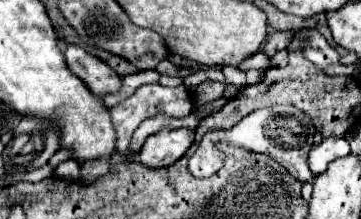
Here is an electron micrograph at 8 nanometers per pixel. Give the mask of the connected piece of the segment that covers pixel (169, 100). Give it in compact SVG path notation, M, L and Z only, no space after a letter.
M159 83L141 85L131 97L127 97L119 105L111 107L111 119L113 119L115 131L117 131L117 151L123 157L129 157L131 155L131 149L129 149L131 135L135 133L135 129L139 127L141 121L151 119L151 117L157 117L157 115L167 115L167 117L181 119L181 117L187 117L193 111L193 107L195 107L193 105L193 97L191 97L191 93L189 93L189 89L185 85L179 85L179 87L163 87Z

